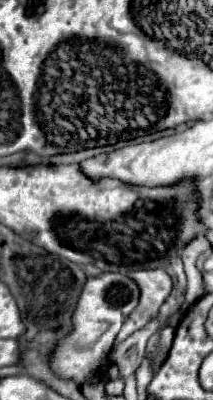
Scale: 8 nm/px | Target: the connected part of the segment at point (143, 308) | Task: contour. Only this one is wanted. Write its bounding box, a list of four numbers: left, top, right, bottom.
[115,269,171,345]

